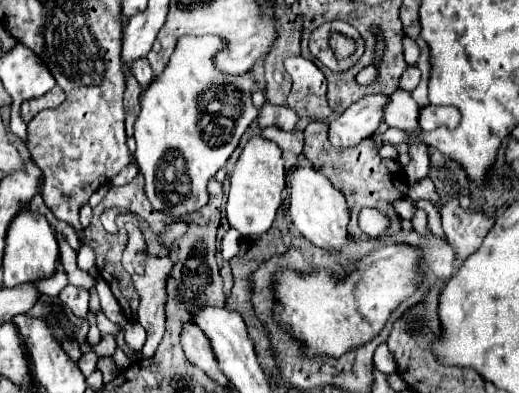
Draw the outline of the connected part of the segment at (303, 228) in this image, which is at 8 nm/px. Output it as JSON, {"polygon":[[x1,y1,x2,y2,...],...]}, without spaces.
{"polygon":[[301,159,297,165,299,169,295,169,295,173,291,175,291,227,315,247,327,253,337,253,347,245,349,239,349,207,345,203,345,197,331,185,325,175,317,173,309,163,305,163,305,159]]}

